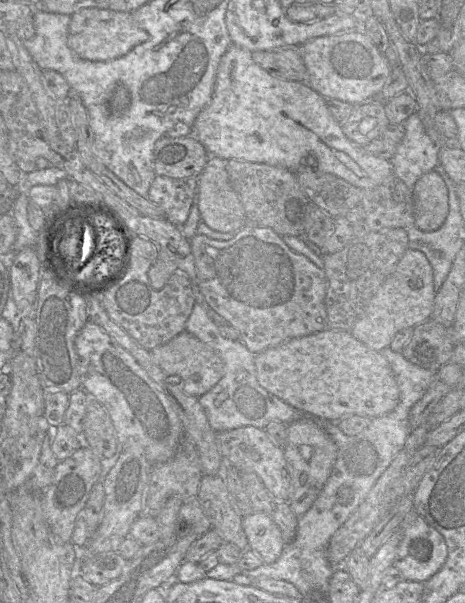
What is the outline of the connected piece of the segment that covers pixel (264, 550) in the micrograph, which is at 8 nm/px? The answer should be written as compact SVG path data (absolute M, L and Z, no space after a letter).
M253 512L242 519L248 548L259 555L265 565L278 560L285 547L281 531L265 513Z

